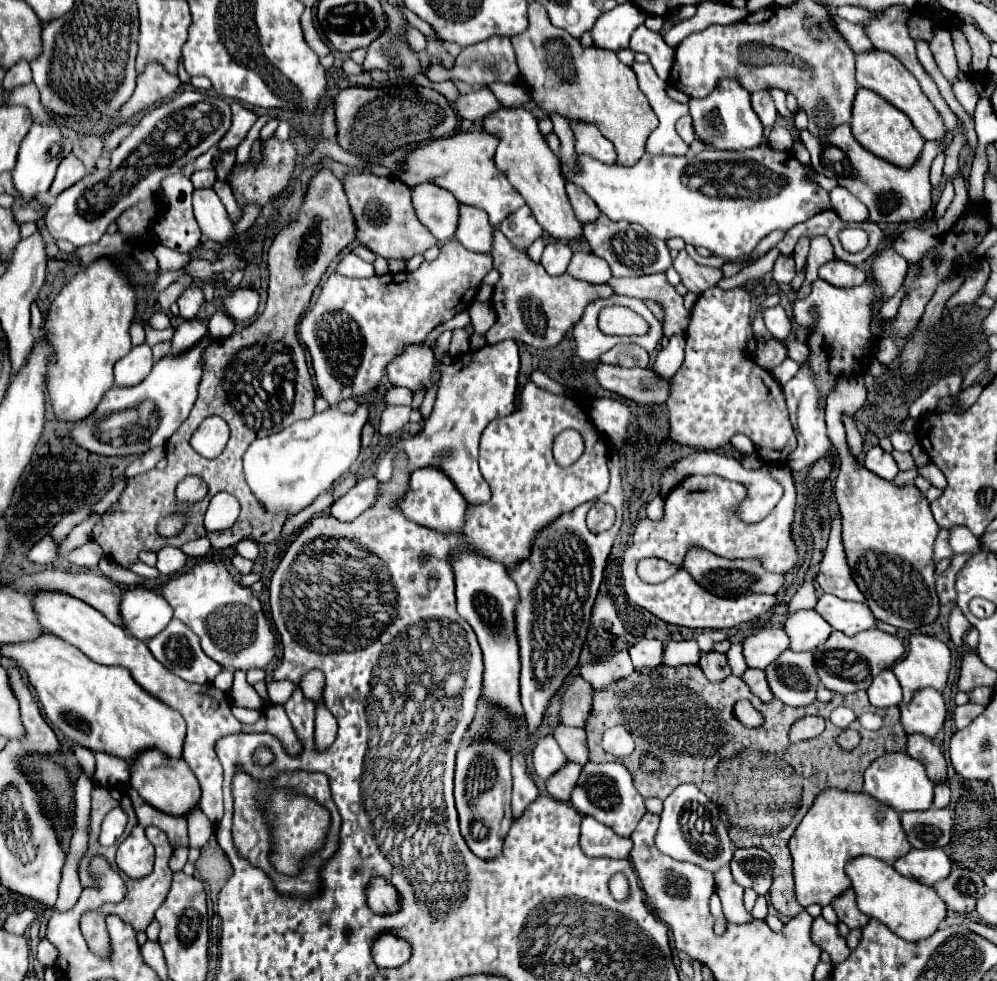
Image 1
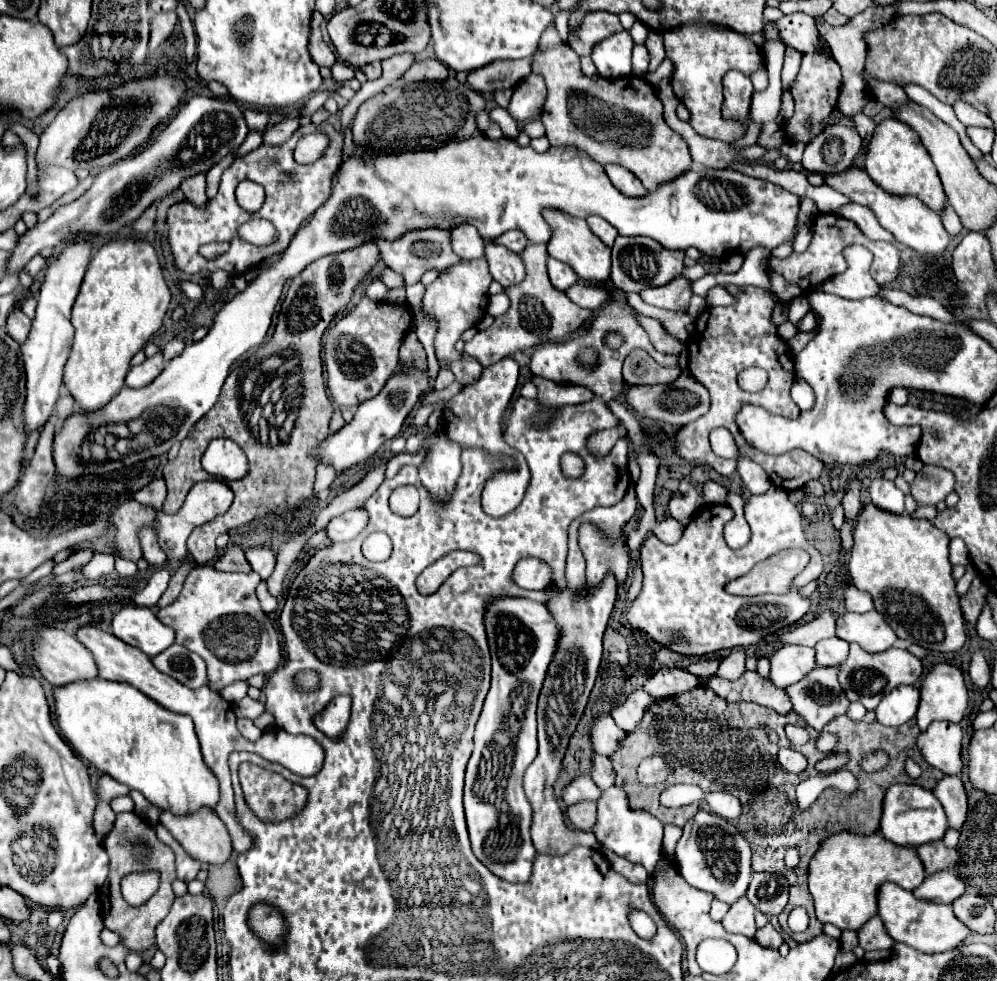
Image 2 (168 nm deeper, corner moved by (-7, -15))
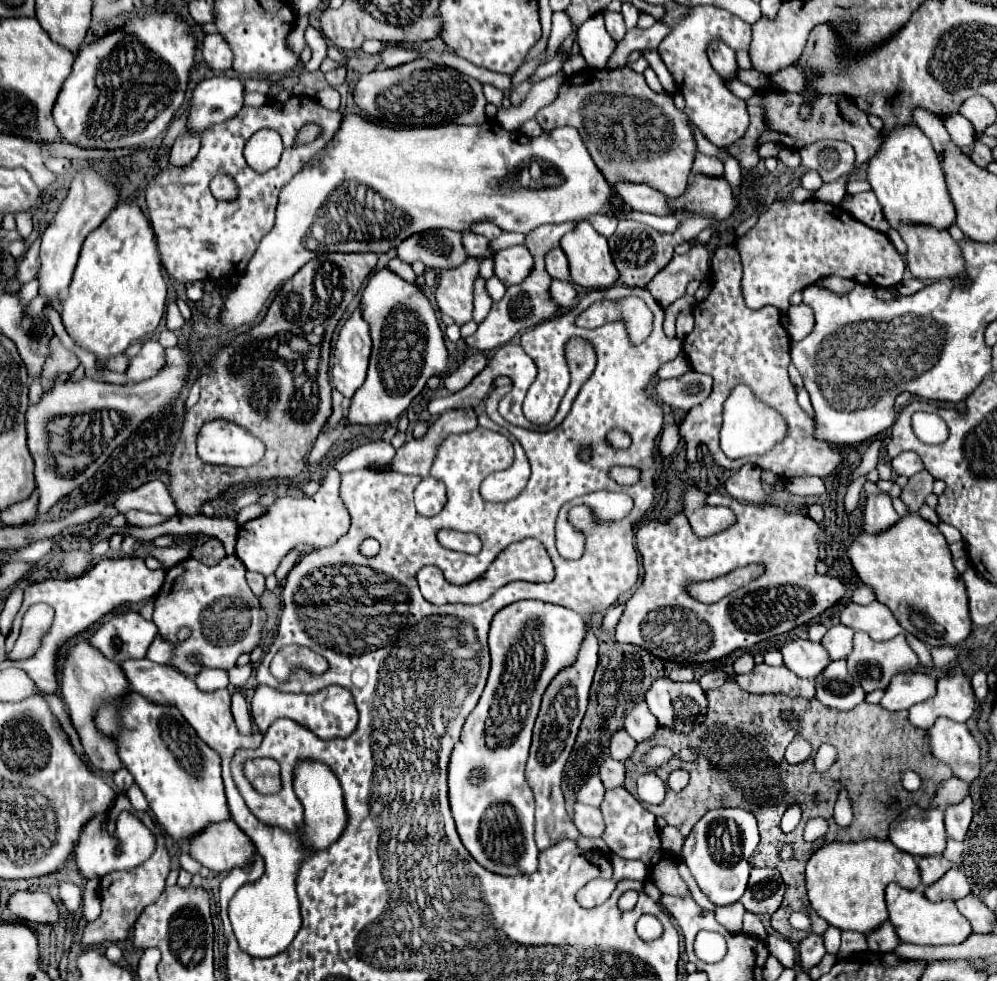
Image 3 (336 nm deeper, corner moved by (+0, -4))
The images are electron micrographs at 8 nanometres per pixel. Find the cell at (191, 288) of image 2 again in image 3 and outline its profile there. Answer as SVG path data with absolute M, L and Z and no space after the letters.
M204 281L187 282L185 284L185 287L187 287L187 299L193 301L193 303L197 303L203 297L204 284Z

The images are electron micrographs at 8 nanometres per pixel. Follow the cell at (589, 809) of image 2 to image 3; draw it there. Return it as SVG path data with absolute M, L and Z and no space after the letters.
M575 805L575 825L583 837L601 837L605 831L605 823L601 811L589 805Z

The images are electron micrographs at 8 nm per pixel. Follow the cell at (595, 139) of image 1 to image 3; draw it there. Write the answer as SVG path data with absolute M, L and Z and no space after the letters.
M617 183L615 191L623 197L623 201L631 209L651 213L651 215L659 215L659 217L669 217L669 215L675 213L675 209L669 205L669 199L649 185Z

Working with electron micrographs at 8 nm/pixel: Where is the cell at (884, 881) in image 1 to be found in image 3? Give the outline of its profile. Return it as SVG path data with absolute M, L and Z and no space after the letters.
M899 885L887 887L887 911L889 921L893 923L899 939L903 943L913 945L959 945L971 935L969 921L957 911L957 905L953 901L941 901L931 903L919 889L907 891Z

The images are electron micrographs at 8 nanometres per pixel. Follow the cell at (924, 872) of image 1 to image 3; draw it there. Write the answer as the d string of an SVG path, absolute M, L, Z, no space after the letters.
M953 867L945 873L945 877L941 877L941 881L937 881L937 885L929 885L923 893L929 901L959 901L971 893L971 883L959 869Z

